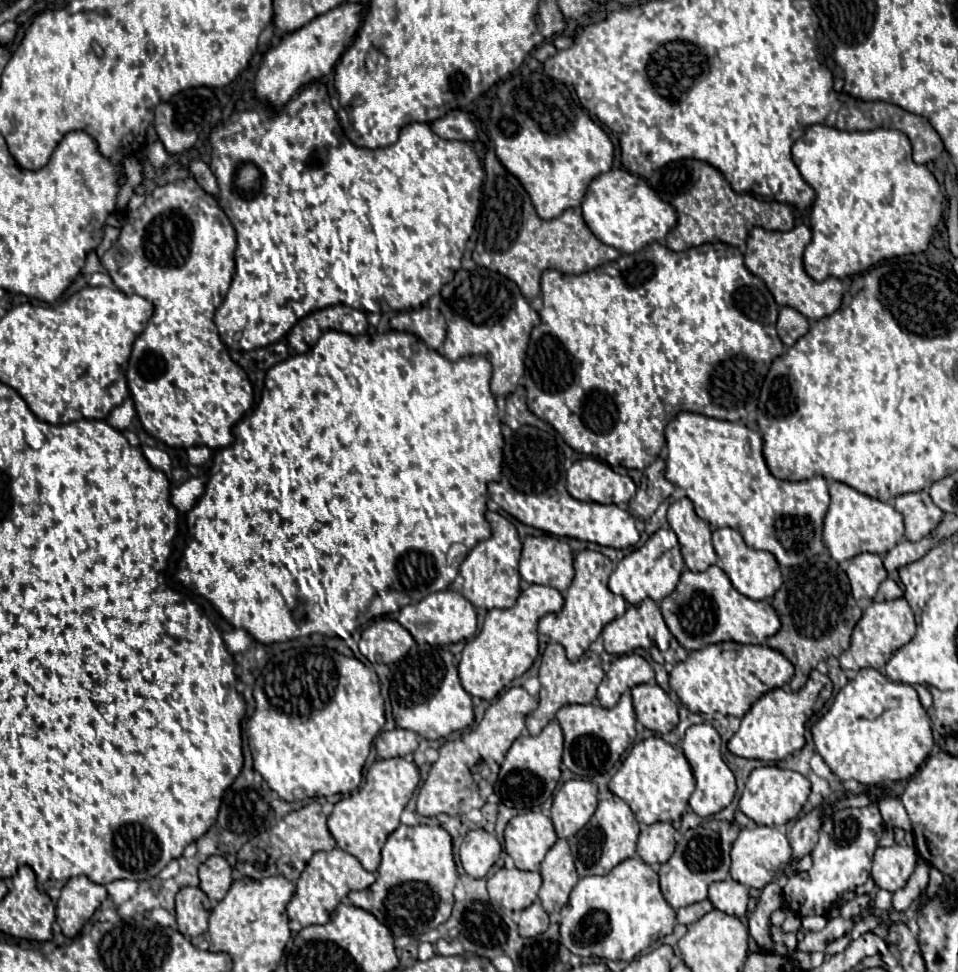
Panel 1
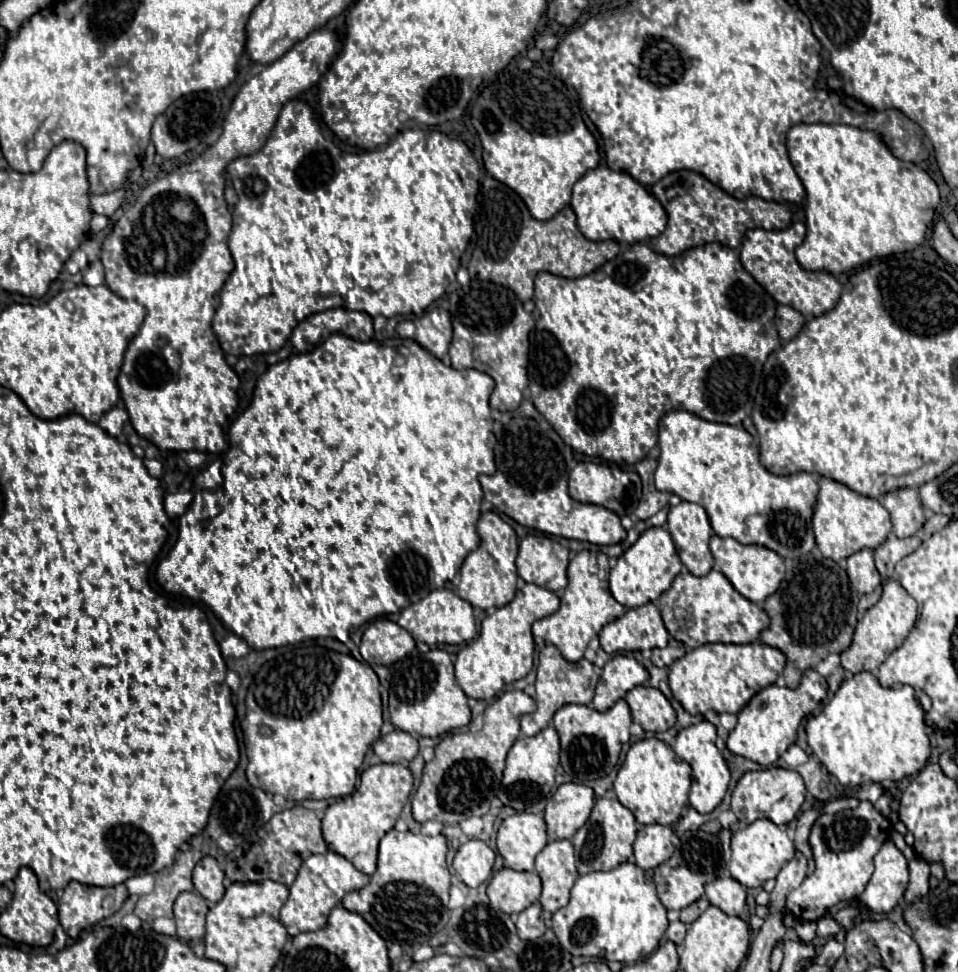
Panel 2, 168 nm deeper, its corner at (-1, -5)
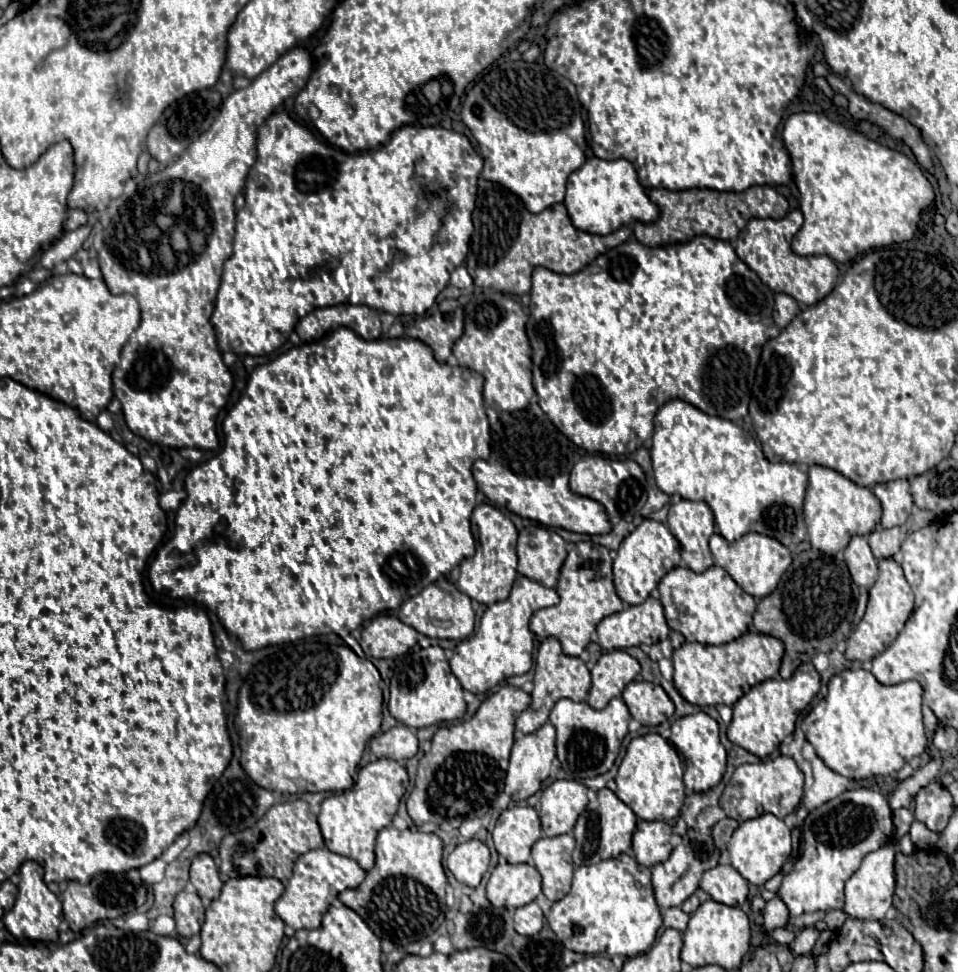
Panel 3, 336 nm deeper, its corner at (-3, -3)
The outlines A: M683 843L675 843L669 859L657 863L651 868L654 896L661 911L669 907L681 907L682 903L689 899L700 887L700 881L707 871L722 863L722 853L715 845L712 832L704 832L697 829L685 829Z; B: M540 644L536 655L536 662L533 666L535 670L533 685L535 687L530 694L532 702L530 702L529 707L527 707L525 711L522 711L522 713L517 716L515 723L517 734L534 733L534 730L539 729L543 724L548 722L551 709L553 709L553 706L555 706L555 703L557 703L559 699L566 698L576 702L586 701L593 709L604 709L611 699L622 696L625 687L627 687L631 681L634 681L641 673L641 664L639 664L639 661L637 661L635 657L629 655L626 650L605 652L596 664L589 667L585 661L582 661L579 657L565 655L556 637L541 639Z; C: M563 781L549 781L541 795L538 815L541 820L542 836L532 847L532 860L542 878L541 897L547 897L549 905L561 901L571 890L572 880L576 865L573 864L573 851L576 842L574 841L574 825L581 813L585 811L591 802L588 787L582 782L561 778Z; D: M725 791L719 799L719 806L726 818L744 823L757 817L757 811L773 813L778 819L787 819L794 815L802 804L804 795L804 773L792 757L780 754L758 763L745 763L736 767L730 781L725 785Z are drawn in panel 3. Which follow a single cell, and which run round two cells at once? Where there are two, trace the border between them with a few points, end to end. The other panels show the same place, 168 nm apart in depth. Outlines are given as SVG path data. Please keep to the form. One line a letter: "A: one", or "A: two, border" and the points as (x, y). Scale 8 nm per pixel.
A: one
B: two, border (590, 667), (591, 683), (586, 700)
C: two, border (572, 833), (566, 832), (557, 836), (542, 836)
D: one

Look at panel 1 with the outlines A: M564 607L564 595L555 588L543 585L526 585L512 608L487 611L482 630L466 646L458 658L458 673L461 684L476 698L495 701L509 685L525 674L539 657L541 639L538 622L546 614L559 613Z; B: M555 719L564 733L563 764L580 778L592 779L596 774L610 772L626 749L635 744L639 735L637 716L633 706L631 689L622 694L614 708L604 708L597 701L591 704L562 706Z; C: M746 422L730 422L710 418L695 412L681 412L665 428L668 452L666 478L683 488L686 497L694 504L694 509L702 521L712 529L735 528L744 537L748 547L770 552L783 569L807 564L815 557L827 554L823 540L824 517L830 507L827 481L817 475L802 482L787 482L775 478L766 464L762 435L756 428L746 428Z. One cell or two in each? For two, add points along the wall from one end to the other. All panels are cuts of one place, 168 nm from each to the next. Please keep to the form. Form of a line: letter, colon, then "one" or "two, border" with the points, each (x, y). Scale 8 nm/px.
A: one
B: one
C: one

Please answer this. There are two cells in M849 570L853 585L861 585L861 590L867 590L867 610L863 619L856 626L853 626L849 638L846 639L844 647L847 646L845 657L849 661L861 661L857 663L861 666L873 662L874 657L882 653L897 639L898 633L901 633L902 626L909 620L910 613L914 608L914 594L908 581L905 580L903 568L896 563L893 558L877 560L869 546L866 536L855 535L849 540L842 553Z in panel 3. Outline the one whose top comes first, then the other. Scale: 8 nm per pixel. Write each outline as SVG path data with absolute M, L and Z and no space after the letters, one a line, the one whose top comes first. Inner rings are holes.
M855 535L849 540L842 553L853 585L861 585L861 590L873 587L878 576L878 560L875 559L866 536Z
M893 558L878 560L877 581L874 581L873 587L867 591L869 597L866 600L865 615L856 626L853 626L849 638L844 643L844 647L847 646L845 657L849 661L861 661L857 663L861 666L865 665L863 661L867 661L867 664L873 662L874 657L893 644L914 608L912 588L905 580L903 568Z

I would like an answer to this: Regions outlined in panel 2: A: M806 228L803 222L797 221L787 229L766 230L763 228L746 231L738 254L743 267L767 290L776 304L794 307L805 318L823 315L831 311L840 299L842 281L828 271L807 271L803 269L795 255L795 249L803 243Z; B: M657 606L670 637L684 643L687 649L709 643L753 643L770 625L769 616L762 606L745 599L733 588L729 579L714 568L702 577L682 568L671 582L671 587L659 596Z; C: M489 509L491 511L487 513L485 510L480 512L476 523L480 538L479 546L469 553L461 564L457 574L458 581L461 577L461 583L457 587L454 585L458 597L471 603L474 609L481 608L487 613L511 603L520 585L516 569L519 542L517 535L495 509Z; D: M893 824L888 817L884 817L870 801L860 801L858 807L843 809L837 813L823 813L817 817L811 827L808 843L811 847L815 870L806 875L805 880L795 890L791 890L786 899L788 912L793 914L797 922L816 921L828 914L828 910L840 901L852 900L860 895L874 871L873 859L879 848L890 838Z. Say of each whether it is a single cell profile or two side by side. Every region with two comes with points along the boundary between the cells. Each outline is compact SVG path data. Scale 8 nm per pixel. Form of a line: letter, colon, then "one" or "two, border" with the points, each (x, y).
A: one
B: one
C: one
D: one

